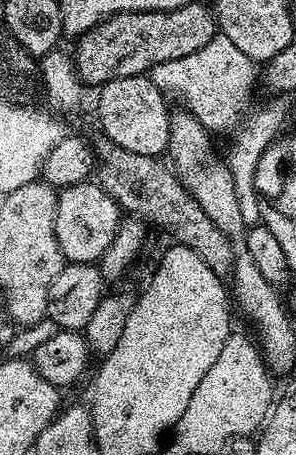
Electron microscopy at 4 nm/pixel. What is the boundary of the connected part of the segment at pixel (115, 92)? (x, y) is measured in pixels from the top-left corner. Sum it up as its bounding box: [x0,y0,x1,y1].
[97,76,171,157]

